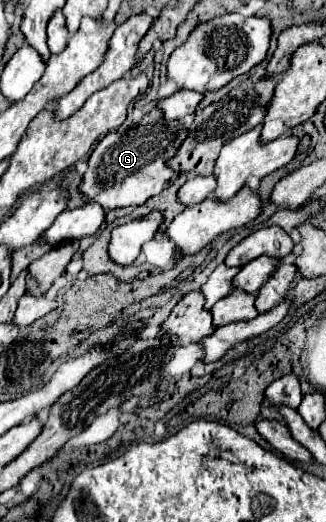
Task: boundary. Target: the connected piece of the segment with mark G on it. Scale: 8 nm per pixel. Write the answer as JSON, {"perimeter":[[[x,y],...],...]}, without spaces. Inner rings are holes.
{"perimeter":[[[159,109],[149,111],[137,127],[127,129],[125,133],[113,131],[107,133],[93,149],[87,161],[87,173],[79,185],[79,191],[93,203],[99,203],[105,211],[119,207],[143,205],[149,197],[167,189],[179,173],[171,171],[165,161],[175,155],[187,131],[179,121],[165,121]]]}

